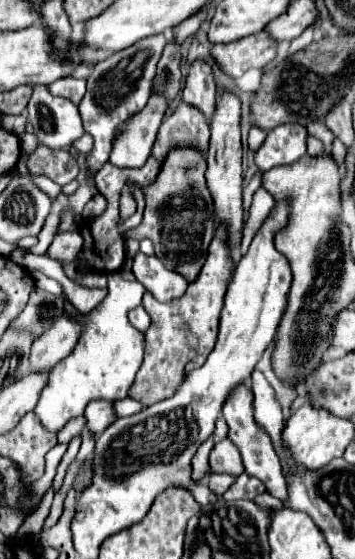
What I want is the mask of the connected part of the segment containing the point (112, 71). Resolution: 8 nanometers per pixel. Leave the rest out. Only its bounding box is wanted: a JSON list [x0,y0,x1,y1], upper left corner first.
[78,33,166,173]

